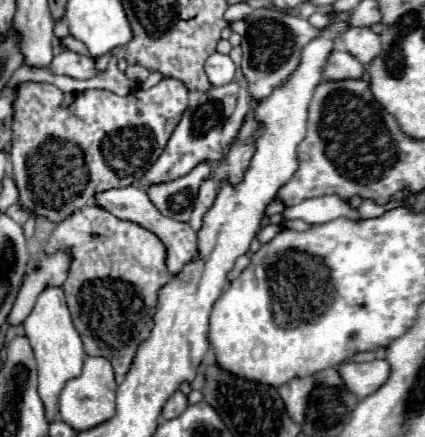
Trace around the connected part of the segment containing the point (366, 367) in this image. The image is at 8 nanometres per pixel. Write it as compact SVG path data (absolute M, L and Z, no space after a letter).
M346 361L338 367L338 373L350 393L356 397L366 397L374 393L390 375L390 365L386 361L370 361L370 363L354 363Z

